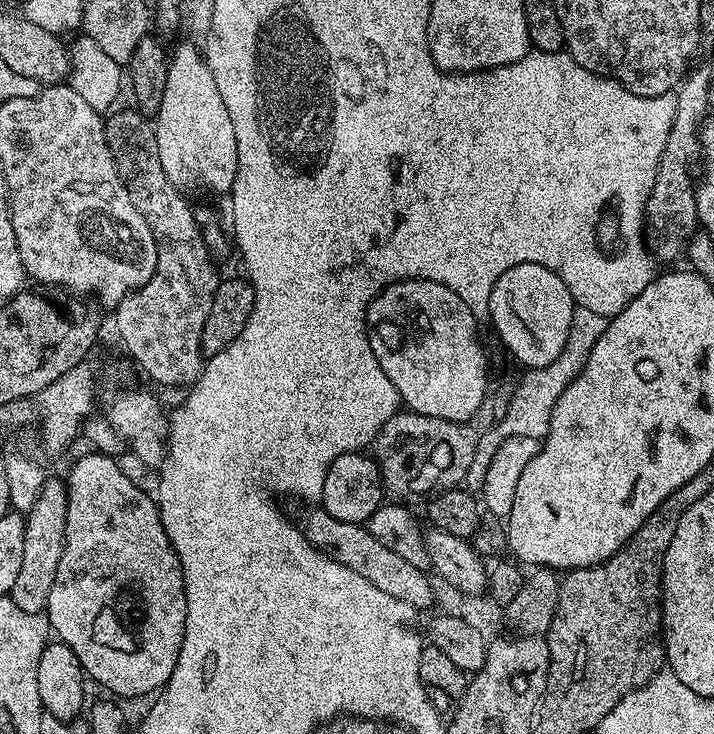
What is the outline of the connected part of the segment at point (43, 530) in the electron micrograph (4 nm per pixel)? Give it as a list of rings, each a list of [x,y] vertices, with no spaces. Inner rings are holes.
[[[45,479],[40,496],[26,514],[22,570],[15,579],[10,593],[14,606],[18,606],[18,610],[40,614],[48,607],[50,586],[54,586],[54,574],[58,574],[58,562],[62,562],[67,509],[68,489],[65,481]]]

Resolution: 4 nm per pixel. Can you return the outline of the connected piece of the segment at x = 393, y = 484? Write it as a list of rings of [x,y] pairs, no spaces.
[[[411,410],[395,412],[374,441],[374,459],[380,468],[385,493],[393,501],[412,506],[416,496],[427,497],[463,485],[470,462],[474,462],[477,438],[477,433],[468,427],[467,423],[455,424]]]

